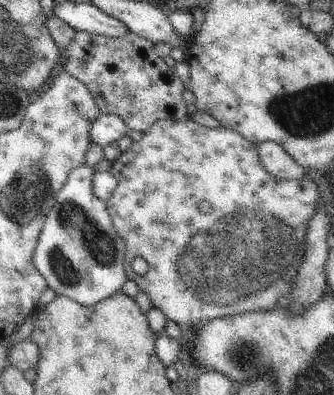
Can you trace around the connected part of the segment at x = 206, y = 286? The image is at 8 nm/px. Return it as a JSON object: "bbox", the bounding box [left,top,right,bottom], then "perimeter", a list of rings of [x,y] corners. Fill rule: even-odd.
{"bbox":[106,117,318,330],"perimeter":[[[192,117],[186,120],[171,121],[164,119],[155,122],[142,138],[133,143],[130,150],[123,152],[117,159],[113,160],[109,170],[117,180],[117,187],[112,196],[106,201],[108,214],[113,220],[114,228],[125,242],[125,271],[127,278],[134,280],[138,290],[145,292],[154,309],[161,310],[168,321],[175,322],[182,330],[197,326],[201,321],[212,319],[223,319],[234,315],[243,315],[252,311],[271,311],[279,300],[293,287],[293,282],[303,261],[305,249],[305,236],[309,222],[317,213],[318,186],[308,176],[300,180],[279,179],[270,174],[261,164],[256,146],[242,134],[217,127],[211,129],[200,125]],[[136,256],[141,256],[148,263],[148,270],[144,275],[138,275],[132,269],[132,261]]]}

